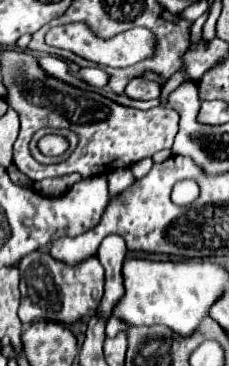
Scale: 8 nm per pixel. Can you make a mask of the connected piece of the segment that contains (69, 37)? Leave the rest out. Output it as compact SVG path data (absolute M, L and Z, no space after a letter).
M70 24L70 26L60 26L60 28L52 28L52 32L48 32L48 44L68 50L80 58L86 58L90 62L102 64L102 66L110 66L110 68L128 68L134 66L146 58L152 58L156 54L156 36L146 30L146 28L130 28L114 38L98 38L90 32L88 26L84 24Z

